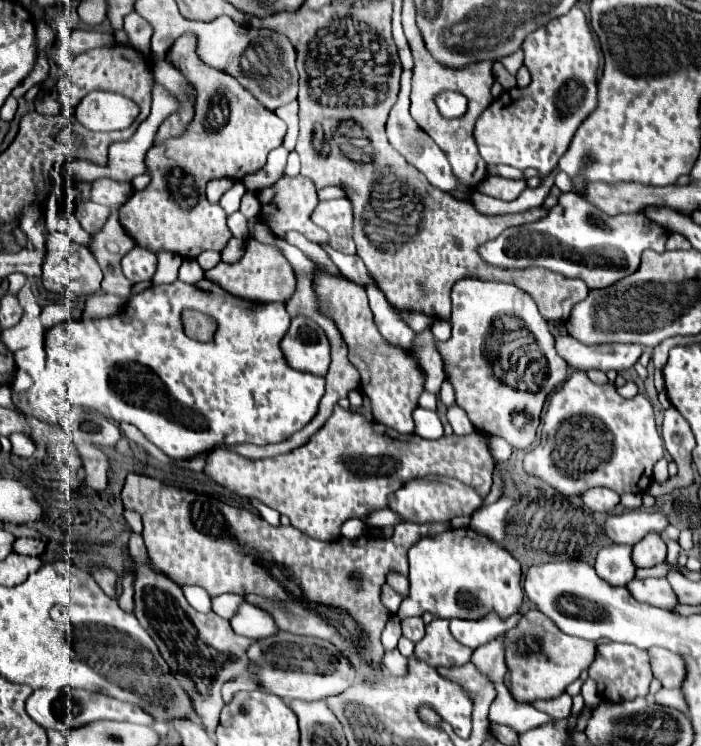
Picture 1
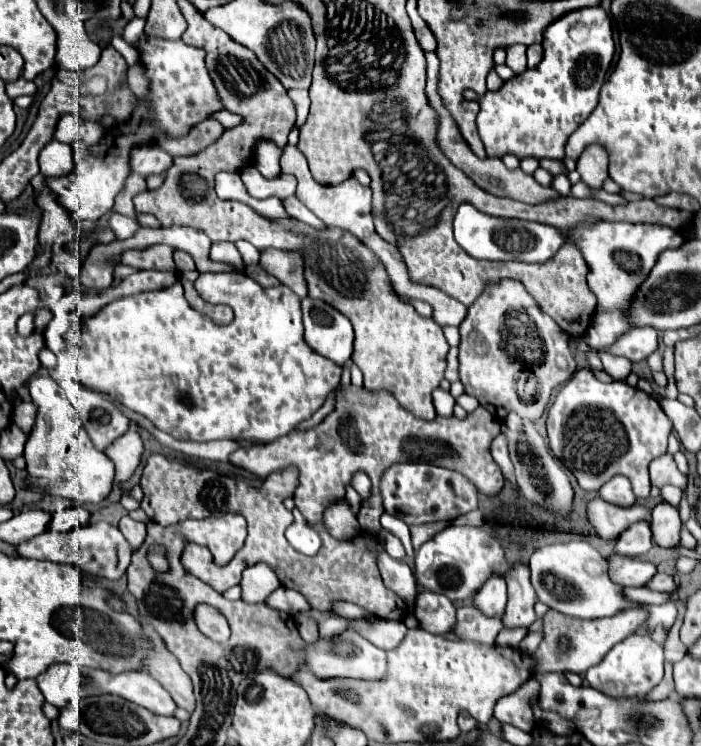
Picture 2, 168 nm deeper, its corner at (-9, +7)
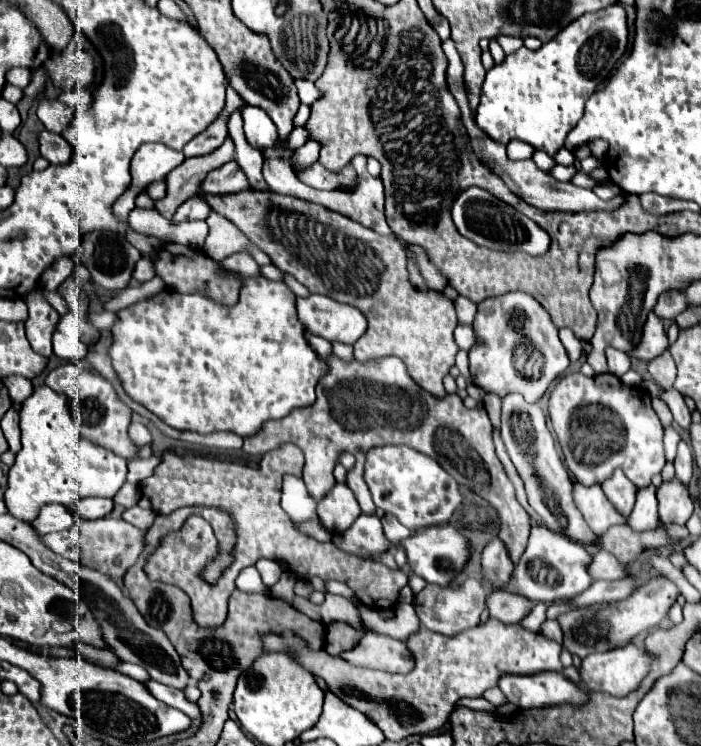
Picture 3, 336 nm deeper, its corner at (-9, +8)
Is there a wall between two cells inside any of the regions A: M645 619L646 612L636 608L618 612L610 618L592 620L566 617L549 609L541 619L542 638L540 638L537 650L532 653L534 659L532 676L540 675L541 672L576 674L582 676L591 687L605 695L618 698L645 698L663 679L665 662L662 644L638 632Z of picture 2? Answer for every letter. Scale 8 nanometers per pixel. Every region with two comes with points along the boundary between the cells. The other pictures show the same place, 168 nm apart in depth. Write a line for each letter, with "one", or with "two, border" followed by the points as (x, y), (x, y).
A: two, border (638, 633), (629, 634), (620, 640), (597, 664), (591, 666), (583, 676)

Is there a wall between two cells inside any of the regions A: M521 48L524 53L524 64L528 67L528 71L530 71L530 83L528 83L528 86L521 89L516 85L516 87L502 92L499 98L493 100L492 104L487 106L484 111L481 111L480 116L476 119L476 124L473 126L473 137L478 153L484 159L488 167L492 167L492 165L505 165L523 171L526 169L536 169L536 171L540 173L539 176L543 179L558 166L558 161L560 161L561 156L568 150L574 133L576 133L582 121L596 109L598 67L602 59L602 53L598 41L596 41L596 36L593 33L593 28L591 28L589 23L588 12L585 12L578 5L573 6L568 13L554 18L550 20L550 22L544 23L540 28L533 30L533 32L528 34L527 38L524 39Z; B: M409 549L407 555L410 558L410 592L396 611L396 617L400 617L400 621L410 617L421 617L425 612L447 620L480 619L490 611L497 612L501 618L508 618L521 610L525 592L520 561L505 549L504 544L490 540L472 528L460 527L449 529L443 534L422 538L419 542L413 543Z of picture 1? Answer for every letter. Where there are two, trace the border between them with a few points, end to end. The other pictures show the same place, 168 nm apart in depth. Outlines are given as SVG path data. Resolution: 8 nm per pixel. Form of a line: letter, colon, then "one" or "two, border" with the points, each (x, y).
A: one
B: one

